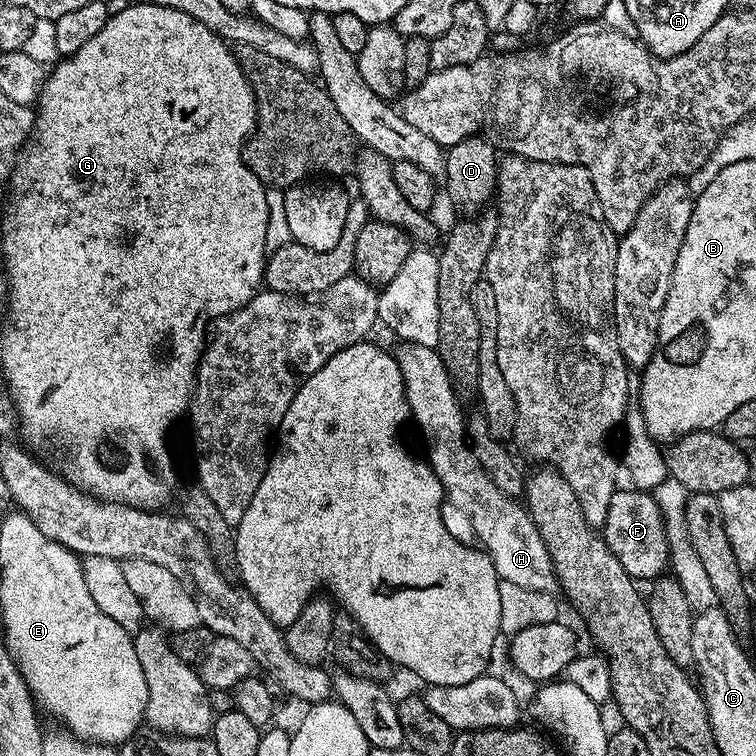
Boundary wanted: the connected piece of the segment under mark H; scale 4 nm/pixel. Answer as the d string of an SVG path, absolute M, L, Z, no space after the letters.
M404 344L401 349L395 357L404 379L408 411L411 419L416 419L428 443L426 459L438 482L442 482L447 503L452 503L472 523L480 539L479 547L492 559L494 570L501 580L526 586L526 590L555 593L558 581L552 570L546 542L542 542L542 534L527 507L519 499L502 494L502 490L494 486L494 478L482 470L482 462L478 462L466 435L466 412L460 409L461 397L452 384L439 351L417 344Z

